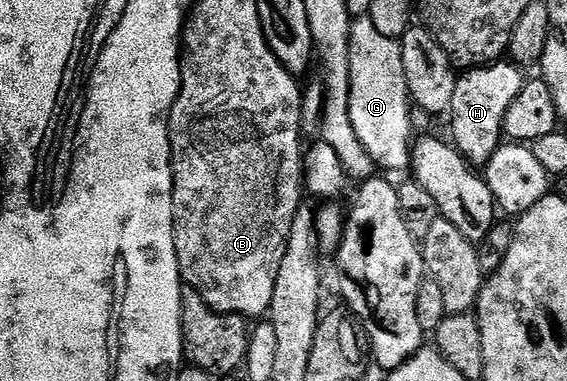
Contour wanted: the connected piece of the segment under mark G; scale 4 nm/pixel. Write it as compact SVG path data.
M357 17L352 26L352 42L356 53L352 59L352 98L350 116L364 149L384 168L400 172L414 160L412 144L413 101L404 104L407 76L400 76L400 64L405 64L404 51L397 39L378 32L372 18Z

